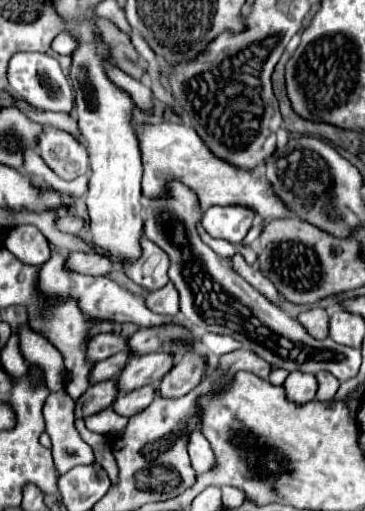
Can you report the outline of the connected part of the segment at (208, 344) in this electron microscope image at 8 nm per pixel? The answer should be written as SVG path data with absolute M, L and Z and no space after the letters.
M205 334L197 348L203 350L203 352L207 352L207 348L209 348L211 356L223 356L223 354L239 350L243 346L241 346L241 342L235 342L235 340L227 338L227 336L221 336L221 334Z

